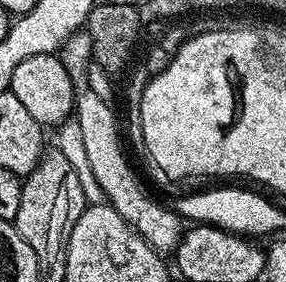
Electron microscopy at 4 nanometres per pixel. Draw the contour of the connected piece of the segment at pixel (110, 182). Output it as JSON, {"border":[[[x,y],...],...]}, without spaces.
{"border":[[[86,30],[73,31],[58,51],[63,67],[70,75],[72,88],[75,94],[74,121],[82,128],[82,141],[86,147],[86,156],[90,159],[90,168],[102,184],[105,199],[122,216],[122,220],[129,222],[138,233],[147,240],[155,250],[161,252],[175,251],[180,243],[182,233],[182,218],[174,209],[163,206],[160,202],[148,198],[140,178],[134,167],[128,163],[124,155],[124,146],[120,143],[122,126],[116,123],[116,114],[104,103],[104,98],[96,94],[97,90],[88,78],[88,69],[92,65],[93,54],[91,36]]]}

